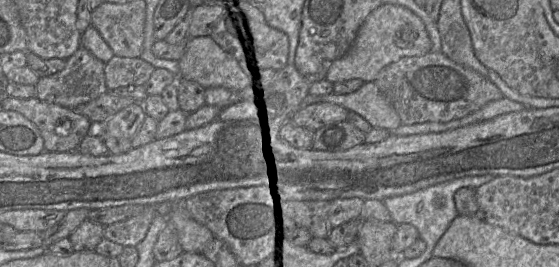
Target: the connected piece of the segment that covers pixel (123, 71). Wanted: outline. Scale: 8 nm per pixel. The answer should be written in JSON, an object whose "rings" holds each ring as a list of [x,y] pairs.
{"rings":[[[113,56],[105,63],[105,84],[108,90],[129,85],[144,85],[154,70],[155,68],[151,64],[140,57]]]}

